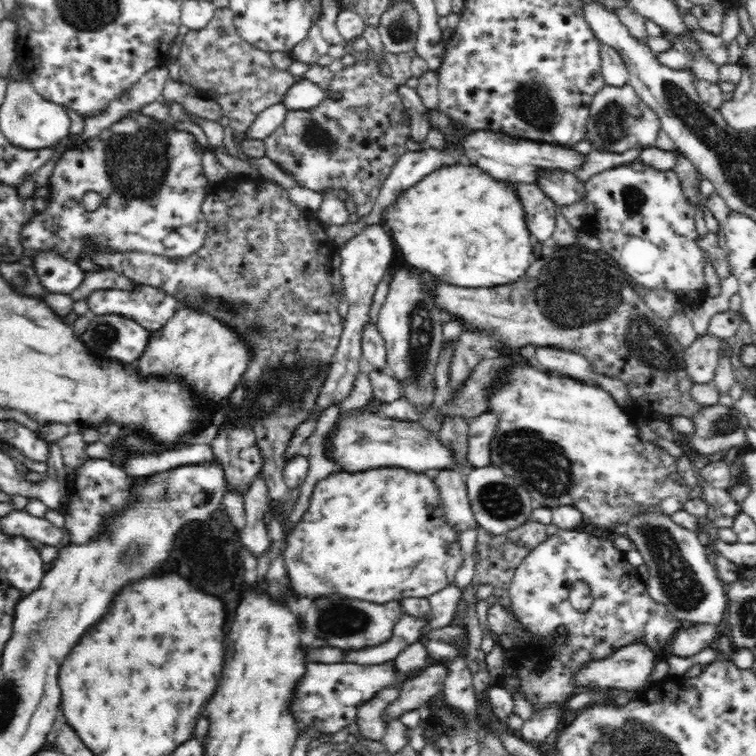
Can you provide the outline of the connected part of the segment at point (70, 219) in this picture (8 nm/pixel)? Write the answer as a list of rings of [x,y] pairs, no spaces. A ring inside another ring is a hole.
[[[140,115],[125,116],[122,120],[118,120],[110,127],[102,130],[96,134],[96,136],[90,136],[85,141],[80,142],[77,146],[68,148],[64,153],[64,156],[56,163],[53,171],[51,172],[49,182],[49,196],[48,202],[49,206],[44,213],[36,214],[33,219],[26,225],[24,225],[24,232],[22,232],[24,250],[26,252],[26,261],[32,258],[36,250],[57,250],[66,259],[76,262],[76,258],[79,256],[86,257],[82,255],[80,250],[80,242],[78,242],[79,237],[93,237],[99,244],[103,246],[109,246],[110,248],[117,248],[117,250],[124,250],[124,248],[135,248],[136,250],[143,250],[144,252],[150,252],[153,254],[160,254],[170,259],[176,259],[189,256],[196,252],[204,240],[204,236],[207,232],[207,220],[202,213],[202,204],[205,197],[209,193],[208,179],[206,178],[203,164],[202,164],[202,145],[196,141],[196,138],[192,133],[187,131],[175,131],[173,126],[167,123],[161,123],[152,117],[144,117]],[[88,191],[94,191],[100,195],[102,202],[96,210],[86,210],[84,205],[84,195]]]

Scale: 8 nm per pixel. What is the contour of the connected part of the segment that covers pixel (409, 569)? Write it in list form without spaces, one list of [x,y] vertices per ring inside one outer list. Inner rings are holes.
[[[376,466],[374,468],[363,468],[363,470],[350,471],[350,468],[343,468],[332,472],[326,478],[318,481],[313,489],[309,500],[309,506],[299,523],[294,529],[286,531],[286,538],[283,542],[283,555],[285,569],[288,570],[288,587],[300,596],[312,596],[316,598],[328,592],[339,592],[344,596],[363,598],[376,604],[398,600],[398,598],[428,597],[446,586],[454,584],[455,574],[465,565],[465,554],[463,546],[459,541],[459,532],[447,519],[447,510],[440,492],[440,486],[436,483],[433,473],[424,470],[413,470],[403,466]]]

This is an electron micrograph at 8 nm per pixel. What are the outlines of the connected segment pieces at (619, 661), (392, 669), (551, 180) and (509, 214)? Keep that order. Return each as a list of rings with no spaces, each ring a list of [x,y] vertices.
[[[634,643],[619,648],[604,660],[588,663],[578,676],[578,683],[594,688],[646,691],[654,682],[656,656],[648,647]]]
[[[348,660],[341,663],[326,664],[308,662],[306,677],[298,684],[298,695],[294,700],[294,715],[300,720],[303,730],[306,726],[314,727],[321,736],[347,734],[347,725],[354,722],[358,706],[371,700],[378,692],[394,688],[402,692],[410,682],[408,673],[398,670],[395,660],[386,660],[380,664],[358,664]]]
[[[558,173],[556,175],[546,175],[545,179],[540,179],[537,185],[556,201],[558,206],[571,206],[578,202],[585,202],[588,191],[584,182],[568,173]]]
[[[466,160],[466,164],[444,164],[426,174],[422,180],[404,189],[397,200],[384,210],[382,216],[390,226],[394,245],[398,245],[408,265],[428,271],[436,280],[446,281],[448,285],[488,288],[510,284],[529,273],[536,260],[536,242],[530,233],[528,215],[516,184],[511,180],[492,176],[473,161]]]

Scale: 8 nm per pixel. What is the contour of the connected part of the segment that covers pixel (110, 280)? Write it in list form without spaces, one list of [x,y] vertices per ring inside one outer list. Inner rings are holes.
[[[111,269],[90,270],[82,272],[82,282],[72,290],[75,300],[84,299],[92,292],[102,288],[126,288],[130,286],[130,279],[120,272]]]

